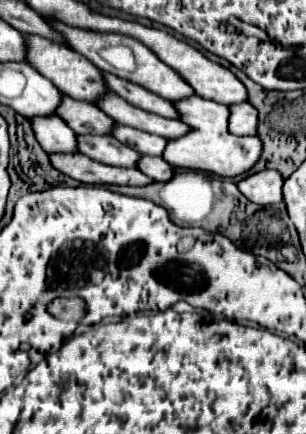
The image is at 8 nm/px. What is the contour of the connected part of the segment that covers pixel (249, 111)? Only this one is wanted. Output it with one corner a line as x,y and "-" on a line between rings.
248,102
242,104
232,104
230,108
230,134
236,136
254,136
256,134
256,124
258,124
258,112
252,108

